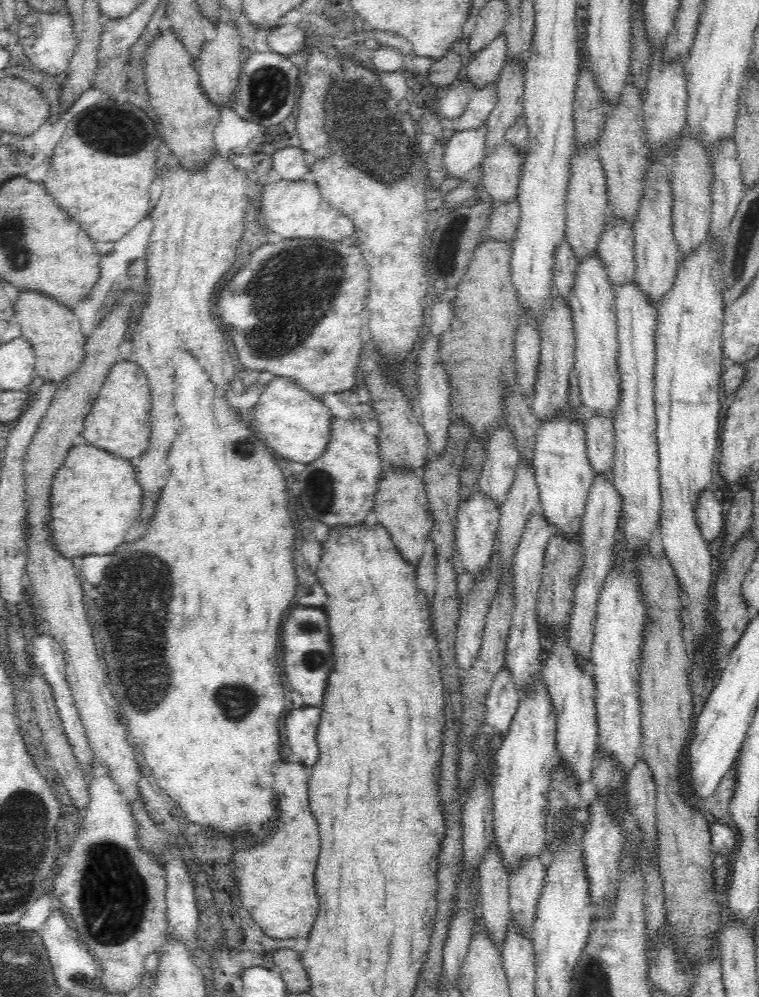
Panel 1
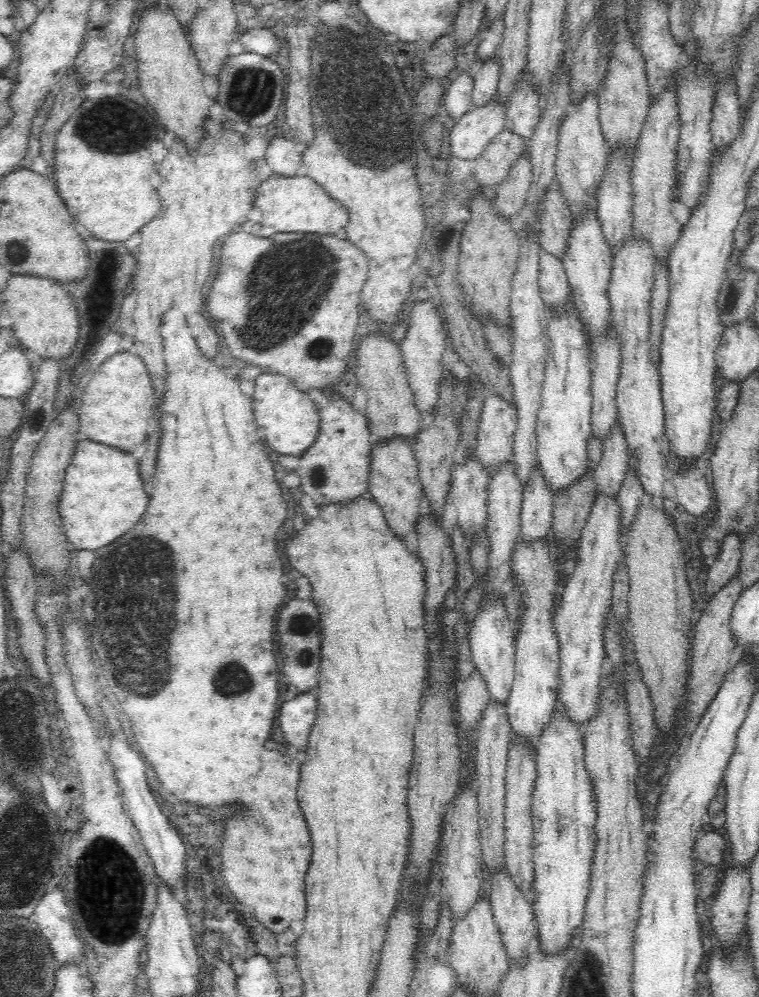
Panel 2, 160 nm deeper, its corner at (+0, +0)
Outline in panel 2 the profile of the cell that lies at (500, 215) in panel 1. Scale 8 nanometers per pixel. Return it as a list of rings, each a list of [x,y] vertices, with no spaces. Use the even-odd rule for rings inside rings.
[[[525,149],[512,162],[506,178],[499,184],[495,209],[502,216],[516,214],[525,204],[526,196],[533,179],[532,161]]]

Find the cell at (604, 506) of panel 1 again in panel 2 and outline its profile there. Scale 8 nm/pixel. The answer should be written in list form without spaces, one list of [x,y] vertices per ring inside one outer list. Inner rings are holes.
[[[617,414],[614,424],[610,426],[610,432],[606,434],[603,449],[602,458],[594,475],[595,490],[614,494],[618,492],[624,480],[624,472],[628,464],[627,440]]]

